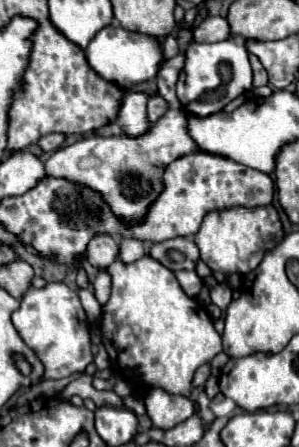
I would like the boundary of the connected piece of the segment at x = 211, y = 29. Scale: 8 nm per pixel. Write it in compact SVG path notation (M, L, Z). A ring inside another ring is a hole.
M214 16L214 18L204 18L200 26L192 30L192 42L222 42L230 38L230 28L226 18Z

